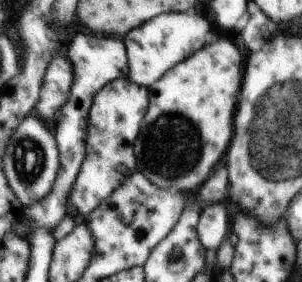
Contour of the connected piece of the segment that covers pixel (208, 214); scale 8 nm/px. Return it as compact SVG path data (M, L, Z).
M211 203L201 210L197 230L206 250L218 250L232 228L226 203Z

